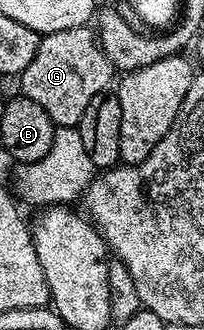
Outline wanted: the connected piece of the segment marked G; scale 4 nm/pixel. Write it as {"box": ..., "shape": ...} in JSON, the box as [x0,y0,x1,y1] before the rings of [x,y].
{"box":[19,27,115,127],"shape":[[[82,27],[44,34],[39,43],[39,51],[35,51],[35,59],[31,59],[30,65],[19,74],[20,81],[20,92],[35,103],[39,103],[39,107],[43,107],[43,111],[47,111],[54,126],[77,127],[80,126],[83,119],[83,111],[87,111],[87,103],[91,103],[91,99],[95,99],[95,95],[106,92],[114,84],[115,70],[105,52],[102,51],[101,42],[97,40],[94,30]]]}

